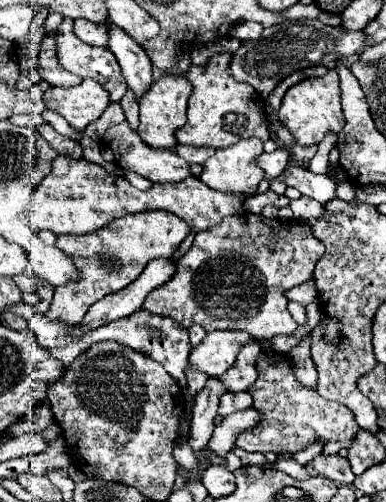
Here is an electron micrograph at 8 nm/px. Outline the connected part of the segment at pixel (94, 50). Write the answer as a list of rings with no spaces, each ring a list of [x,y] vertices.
[[[64,19],[60,23],[60,27],[56,31],[50,33],[56,41],[58,41],[58,59],[62,63],[62,67],[74,75],[80,75],[80,77],[90,77],[94,81],[98,81],[108,93],[110,93],[110,99],[112,101],[120,101],[122,95],[126,93],[128,85],[124,81],[124,75],[118,67],[118,61],[114,59],[114,55],[110,53],[108,47],[92,47],[92,45],[86,45],[82,43],[74,31],[72,31],[72,19]]]

